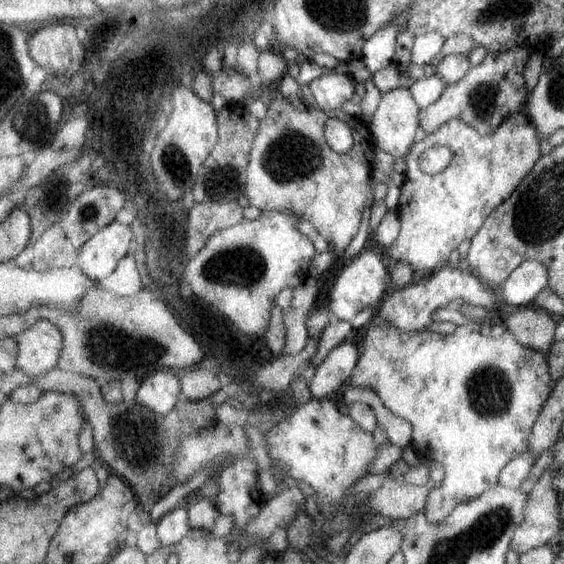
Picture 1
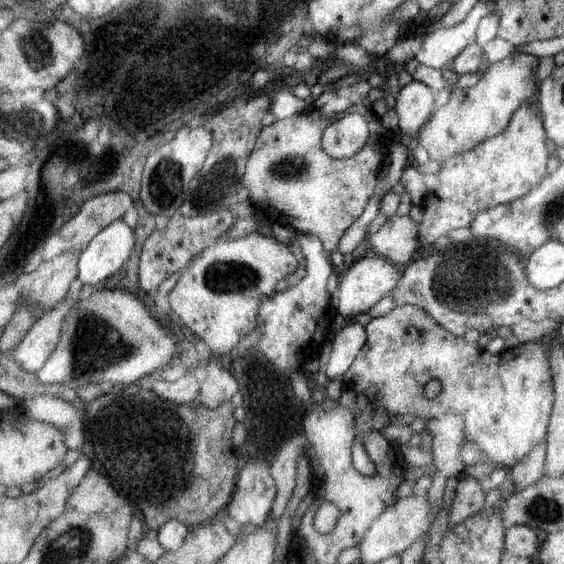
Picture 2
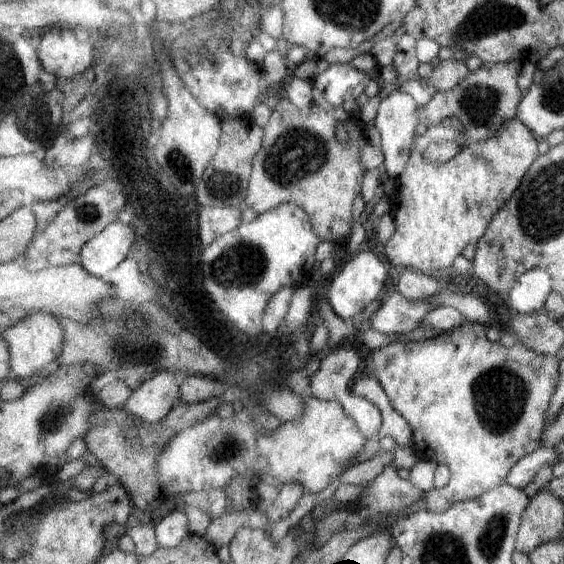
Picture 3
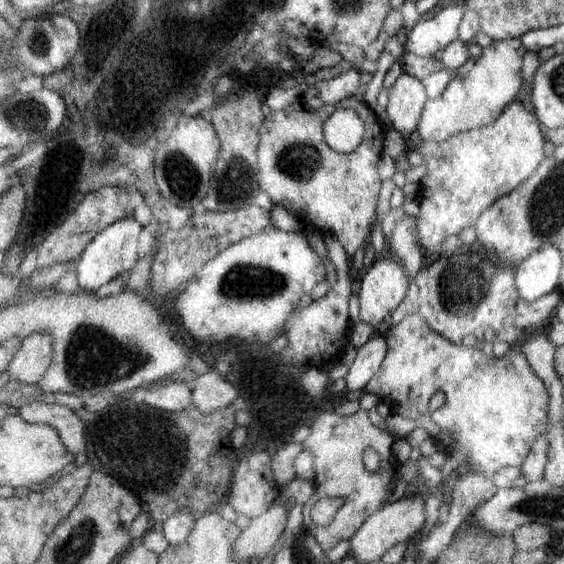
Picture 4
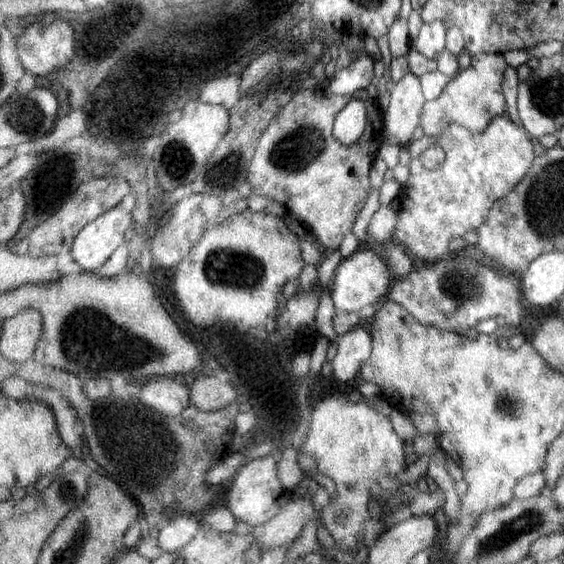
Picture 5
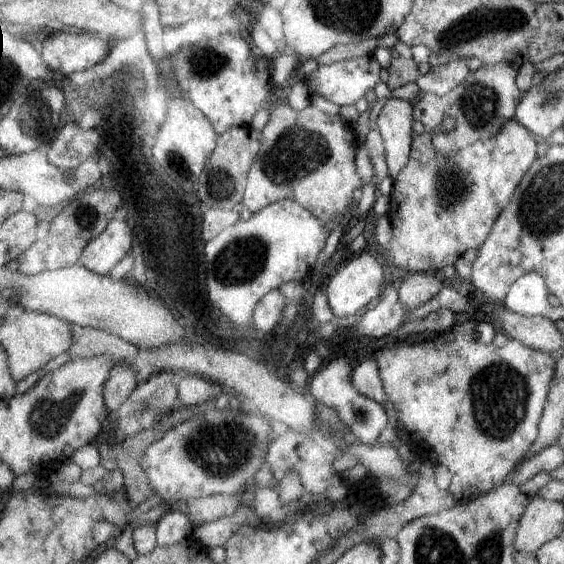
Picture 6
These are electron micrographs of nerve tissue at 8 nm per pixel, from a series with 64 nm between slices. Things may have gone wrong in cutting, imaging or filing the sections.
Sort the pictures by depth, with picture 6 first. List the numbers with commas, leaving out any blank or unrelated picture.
6, 3, 1, 5, 4, 2

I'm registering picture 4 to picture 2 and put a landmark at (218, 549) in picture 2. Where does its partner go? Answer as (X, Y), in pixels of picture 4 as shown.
(222, 540)

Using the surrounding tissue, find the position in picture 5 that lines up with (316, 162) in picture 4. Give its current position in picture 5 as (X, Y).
(315, 152)

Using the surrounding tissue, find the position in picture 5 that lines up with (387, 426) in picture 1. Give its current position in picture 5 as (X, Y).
(406, 420)

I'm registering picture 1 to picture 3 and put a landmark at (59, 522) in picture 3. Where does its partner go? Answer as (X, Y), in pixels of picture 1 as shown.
(66, 523)

